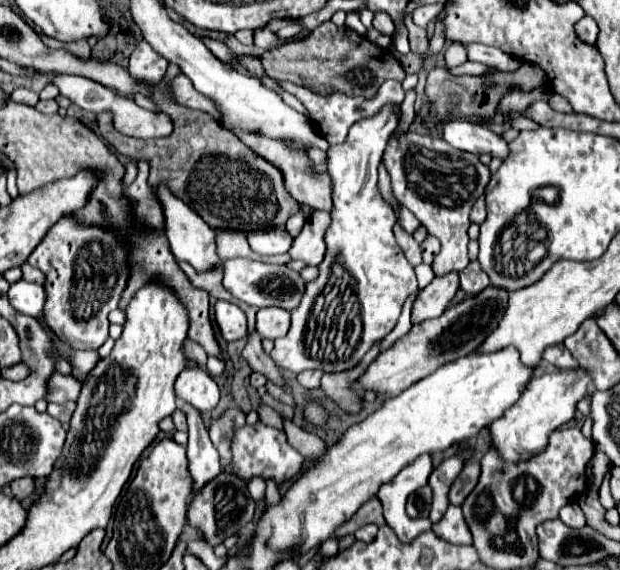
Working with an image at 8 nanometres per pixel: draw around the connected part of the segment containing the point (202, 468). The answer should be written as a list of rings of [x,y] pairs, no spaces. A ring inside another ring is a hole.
[[[190,405],[182,407],[188,415],[188,445],[186,445],[186,457],[188,457],[188,471],[192,477],[192,497],[200,493],[200,489],[210,483],[216,475],[220,475],[220,455],[216,447],[212,445],[208,431],[202,423],[200,413],[192,409]]]

